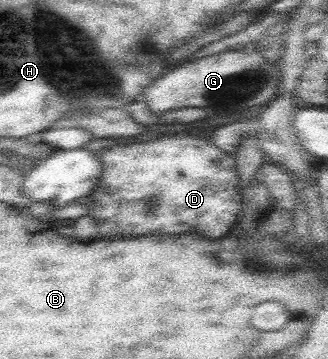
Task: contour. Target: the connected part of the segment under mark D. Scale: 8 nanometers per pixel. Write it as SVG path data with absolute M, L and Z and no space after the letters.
M164 135L147 143L113 145L103 149L100 158L102 174L88 195L91 200L89 214L98 225L99 238L170 236L197 232L208 240L219 239L234 225L242 208L234 159L211 141L189 135Z

